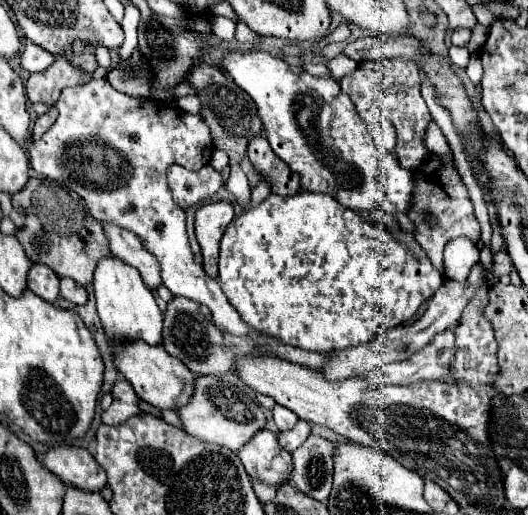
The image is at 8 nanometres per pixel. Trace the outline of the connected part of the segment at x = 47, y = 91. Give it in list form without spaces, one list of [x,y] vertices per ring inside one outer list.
[[[55,55],[53,65],[43,73],[31,73],[27,81],[27,97],[29,101],[43,103],[49,109],[55,107],[61,89],[89,83],[93,75],[89,71],[83,71],[81,67],[75,67],[67,55]]]

